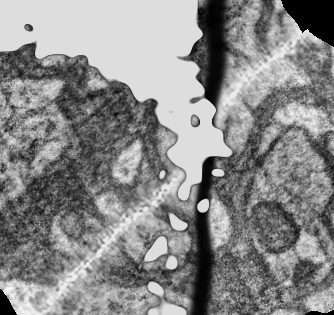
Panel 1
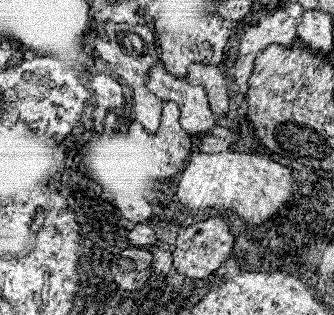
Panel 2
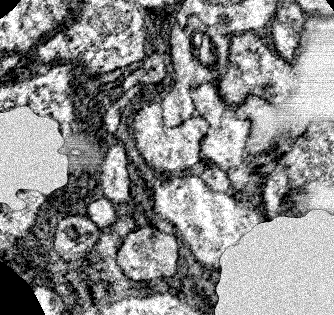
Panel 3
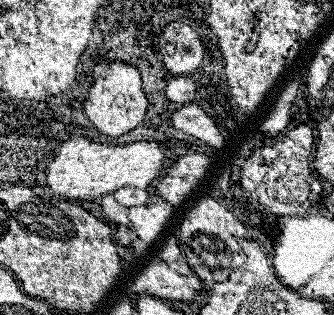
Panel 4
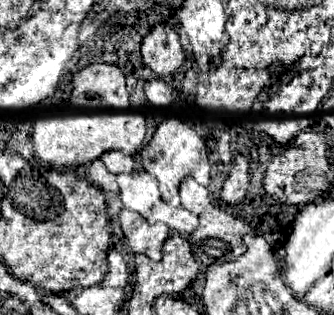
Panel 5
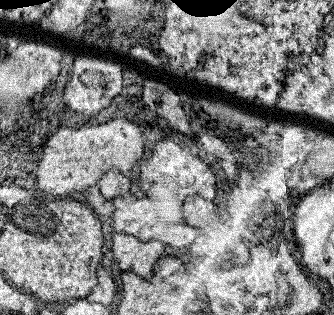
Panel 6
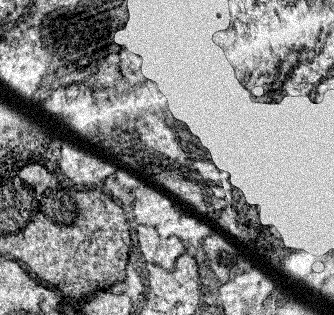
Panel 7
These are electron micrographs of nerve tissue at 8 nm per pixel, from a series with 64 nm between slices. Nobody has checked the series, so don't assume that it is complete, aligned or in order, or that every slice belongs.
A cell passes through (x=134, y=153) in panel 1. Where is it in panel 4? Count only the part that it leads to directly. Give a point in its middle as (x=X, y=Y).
(x=192, y=119)

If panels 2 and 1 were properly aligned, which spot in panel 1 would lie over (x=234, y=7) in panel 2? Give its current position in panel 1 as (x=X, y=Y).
(x=299, y=76)

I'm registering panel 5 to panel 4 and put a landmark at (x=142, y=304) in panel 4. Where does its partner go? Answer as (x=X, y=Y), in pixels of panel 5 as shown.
(x=163, y=304)

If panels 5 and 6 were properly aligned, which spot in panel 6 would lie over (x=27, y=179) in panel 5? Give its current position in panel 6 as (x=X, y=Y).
(x=28, y=205)

